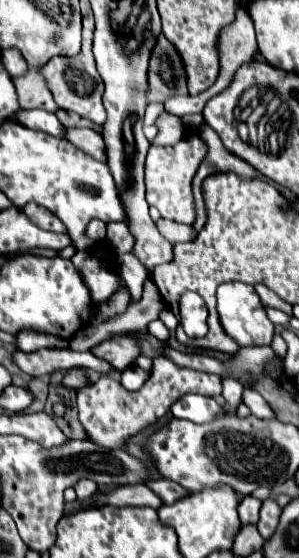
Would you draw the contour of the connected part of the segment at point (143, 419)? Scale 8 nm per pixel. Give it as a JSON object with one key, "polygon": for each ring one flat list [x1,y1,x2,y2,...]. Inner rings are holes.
{"polygon":[[158,356,154,358,154,368,150,378,136,392,124,390,122,384,112,376,102,376,94,386,86,386,78,390,80,422,90,442,96,442,108,448,124,448,128,438,136,436,138,432,146,430,156,420,160,420,170,410,170,406,188,392,196,392,210,398,220,396,222,394,220,378,216,374,206,374,206,372,176,366,174,362]]}

